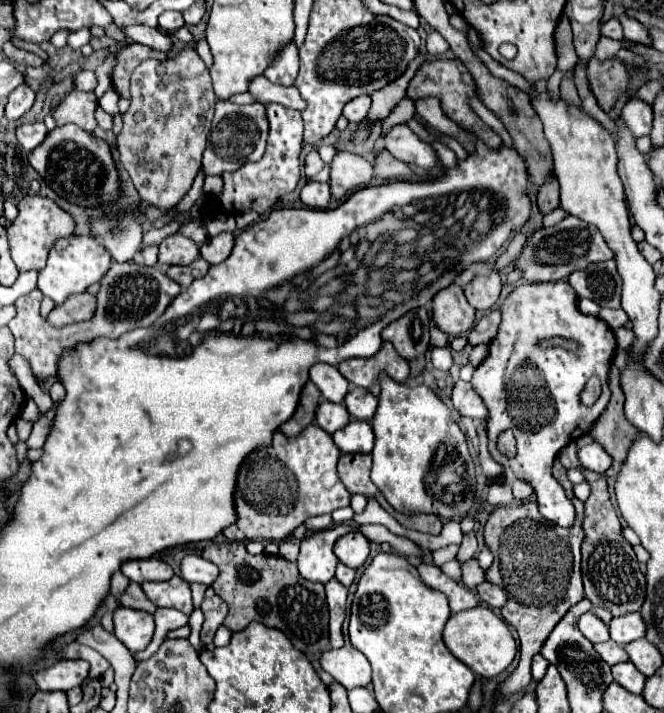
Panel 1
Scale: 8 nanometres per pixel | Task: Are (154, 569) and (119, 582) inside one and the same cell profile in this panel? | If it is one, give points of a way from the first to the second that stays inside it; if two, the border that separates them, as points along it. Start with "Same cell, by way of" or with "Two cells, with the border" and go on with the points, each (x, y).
Two cells, with the border (121, 570), (124, 572), (124, 575), (128, 577), (130, 581)

